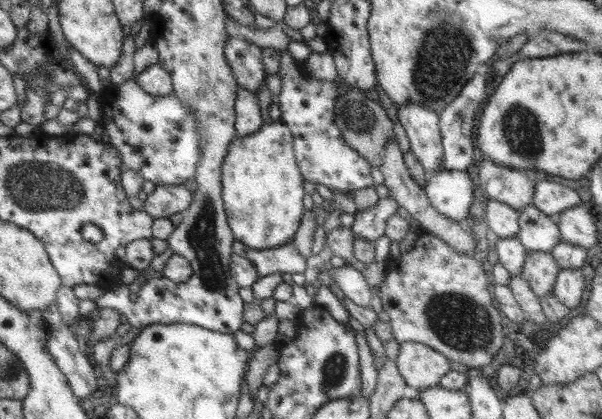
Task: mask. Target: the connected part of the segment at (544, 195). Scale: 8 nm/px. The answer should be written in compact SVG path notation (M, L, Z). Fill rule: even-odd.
M542 180L535 184L532 206L543 214L556 218L559 213L583 205L576 191L554 181Z

